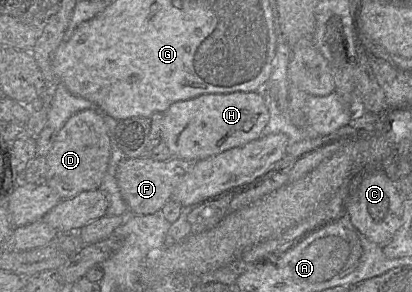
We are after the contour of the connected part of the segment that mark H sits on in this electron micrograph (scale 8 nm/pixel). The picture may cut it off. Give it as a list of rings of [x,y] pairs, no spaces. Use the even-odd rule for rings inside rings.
[[[260,91],[203,94],[175,102],[163,113],[161,137],[174,158],[196,162],[259,139],[269,119]]]

